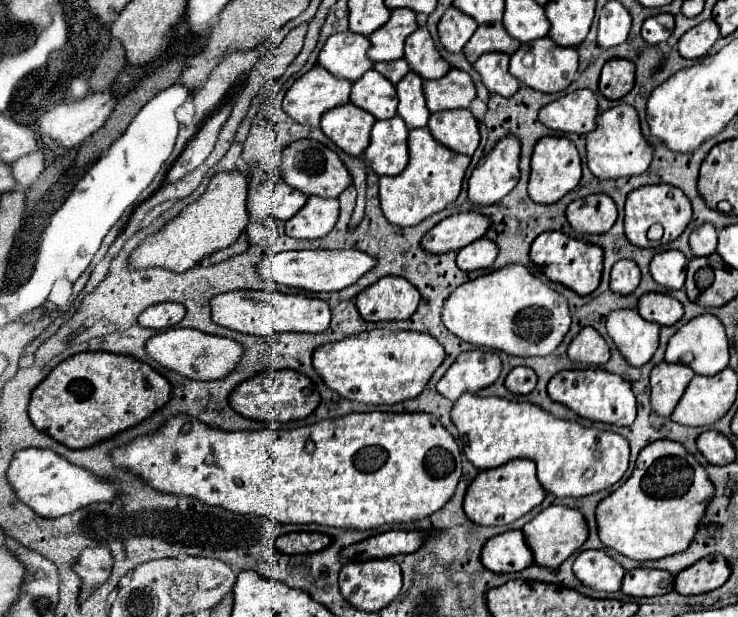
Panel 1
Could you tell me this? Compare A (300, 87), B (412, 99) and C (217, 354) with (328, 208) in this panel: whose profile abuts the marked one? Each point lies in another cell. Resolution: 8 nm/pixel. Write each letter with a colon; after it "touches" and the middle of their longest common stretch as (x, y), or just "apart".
A: apart
B: apart
C: apart

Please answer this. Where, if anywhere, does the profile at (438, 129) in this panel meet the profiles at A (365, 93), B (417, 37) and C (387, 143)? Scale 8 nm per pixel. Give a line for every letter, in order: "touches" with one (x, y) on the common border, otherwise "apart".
A: apart
B: apart
C: apart

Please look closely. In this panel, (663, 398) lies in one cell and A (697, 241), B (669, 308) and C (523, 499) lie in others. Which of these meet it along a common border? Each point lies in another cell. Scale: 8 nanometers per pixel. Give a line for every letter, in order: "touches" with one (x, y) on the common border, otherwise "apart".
A: apart
B: apart
C: apart

